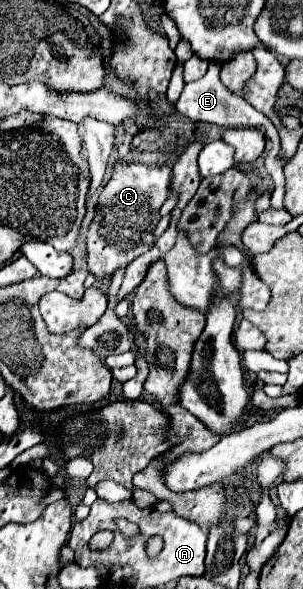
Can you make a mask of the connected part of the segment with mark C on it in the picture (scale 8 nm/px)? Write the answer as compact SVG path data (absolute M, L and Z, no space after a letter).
M115 162L113 176L95 204L95 216L87 230L87 270L103 280L119 268L129 266L137 256L155 244L155 228L161 220L161 206L171 194L171 166L145 166L139 162Z

